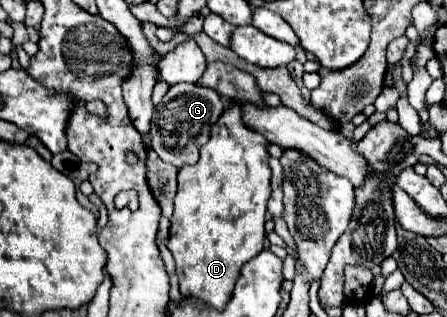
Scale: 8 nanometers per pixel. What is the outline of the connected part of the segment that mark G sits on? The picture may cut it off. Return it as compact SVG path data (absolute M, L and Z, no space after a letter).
M177 83L169 87L163 95L161 103L155 107L155 115L151 121L151 149L165 161L181 169L183 165L195 165L199 159L199 149L211 137L211 127L219 121L225 103L221 101L217 91L193 85L193 83Z

